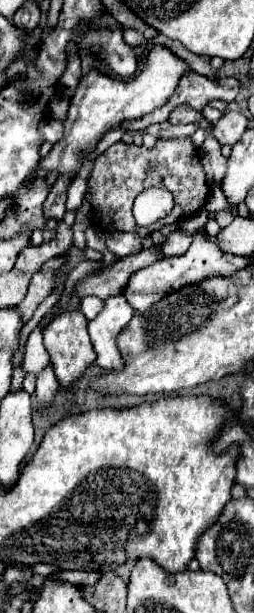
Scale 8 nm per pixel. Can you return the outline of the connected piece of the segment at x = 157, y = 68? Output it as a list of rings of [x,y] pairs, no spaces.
[[[154,47],[138,77],[126,81],[126,79],[112,79],[100,71],[90,71],[84,75],[78,83],[78,89],[70,101],[68,119],[64,121],[64,139],[54,145],[54,149],[48,153],[48,157],[42,159],[42,167],[46,171],[80,171],[82,163],[86,161],[88,153],[98,145],[100,137],[110,131],[112,127],[120,125],[122,121],[134,121],[142,119],[144,115],[152,113],[156,107],[164,105],[170,95],[176,91],[178,81],[184,73],[188,73],[190,67],[180,61],[176,55],[172,55],[164,47]]]

